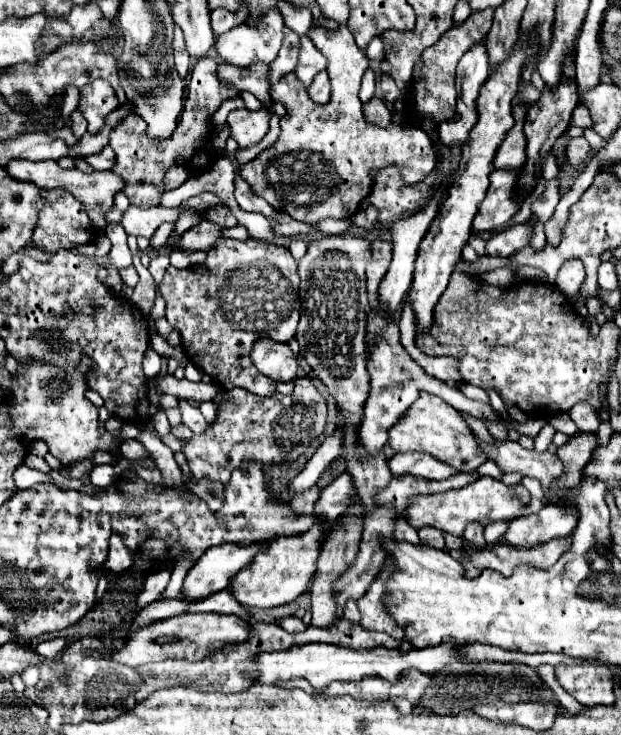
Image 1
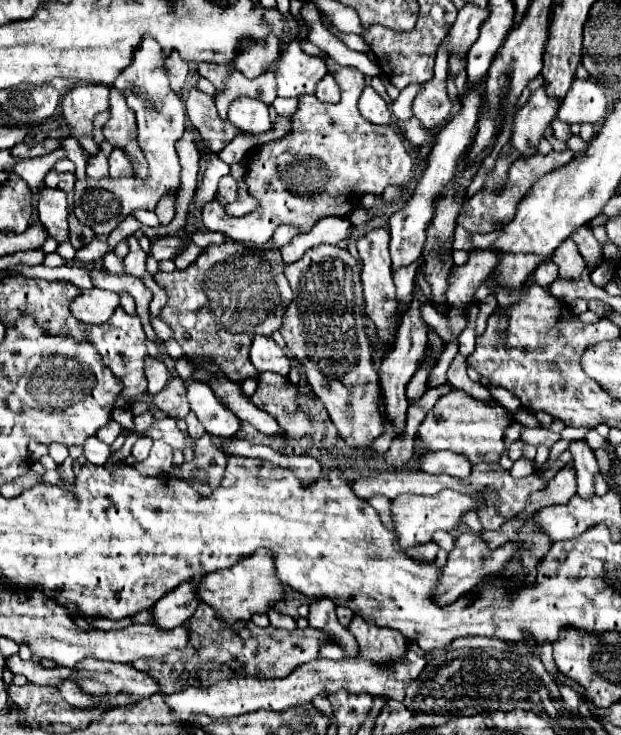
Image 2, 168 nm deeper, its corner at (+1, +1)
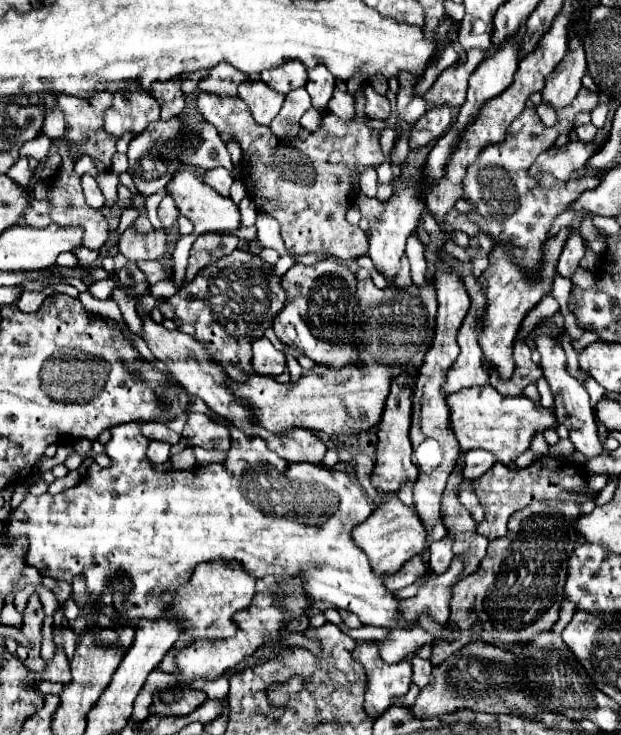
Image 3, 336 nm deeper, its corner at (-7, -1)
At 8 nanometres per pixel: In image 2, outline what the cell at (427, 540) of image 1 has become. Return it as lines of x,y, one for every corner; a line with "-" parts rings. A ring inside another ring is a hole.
428,541
424,545
414,545
412,549
406,549
408,555
412,559
420,559
420,561
434,561
436,553
438,553
438,545
434,541

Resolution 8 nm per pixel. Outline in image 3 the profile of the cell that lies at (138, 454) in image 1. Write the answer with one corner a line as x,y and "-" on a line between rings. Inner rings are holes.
150,441
148,447
148,459
152,463
166,463
170,459
170,443
160,443
160,441

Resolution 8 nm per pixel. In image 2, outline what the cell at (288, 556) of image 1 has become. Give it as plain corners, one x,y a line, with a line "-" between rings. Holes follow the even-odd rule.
260,551
254,553
252,557
238,561
228,569
220,569
204,575
198,585
198,593
204,603
216,609
220,619
232,623
238,619
250,619
250,615
254,613
268,613
268,609
274,607
284,597
284,585
276,577
272,553

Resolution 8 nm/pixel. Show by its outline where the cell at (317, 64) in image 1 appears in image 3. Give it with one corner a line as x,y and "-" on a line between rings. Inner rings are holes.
318,65
314,69
308,71
308,83
306,83
306,91
310,93
312,97
312,105
318,109
318,111
324,111
328,107
328,101
332,99
332,93
334,93
334,77
332,73
324,67
324,65

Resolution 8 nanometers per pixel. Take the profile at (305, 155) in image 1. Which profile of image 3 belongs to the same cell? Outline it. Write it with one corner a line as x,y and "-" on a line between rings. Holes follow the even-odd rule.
362,89
354,99
356,99
356,121
346,123
334,115
334,125
330,125
333,114
324,112
321,117
320,131
315,131
314,135
304,133
300,139
280,139
280,137
270,136
274,135
270,127
260,127
252,119
252,115
248,115
248,107
244,107
244,101
240,97
220,97
216,93
200,93
196,101
198,113
206,121
216,125
224,141
234,137
240,143
244,156
242,157
242,183
246,185
246,193
256,203
260,213
266,213
278,219
282,227
282,241
286,249
292,253
298,253
298,255
328,253
338,259
356,259
356,257
368,255
368,235
360,227
354,227
348,221
344,221
344,213
352,201
348,199
352,193
348,179
354,167
356,169
378,167
384,161
384,153
380,149
380,133
366,125
368,117
364,113

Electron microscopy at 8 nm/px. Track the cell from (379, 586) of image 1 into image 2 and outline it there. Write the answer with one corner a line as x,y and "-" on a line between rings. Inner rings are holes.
354,617
348,625
348,631
356,637
362,657
376,663
390,663
402,659
408,649
406,637
400,631
368,625
368,621
364,621
362,617

